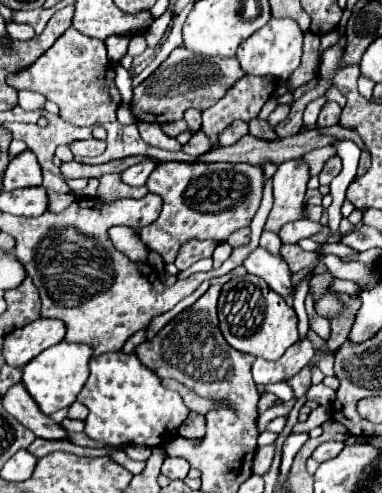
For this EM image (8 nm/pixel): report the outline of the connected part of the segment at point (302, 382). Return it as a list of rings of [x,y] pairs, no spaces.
[[[310,366],[304,368],[298,376],[290,378],[288,380],[288,386],[294,390],[294,398],[302,398],[304,392],[308,390],[308,386],[310,386]]]

